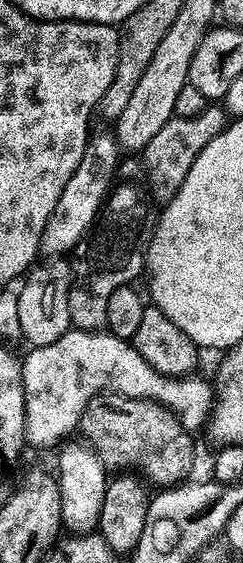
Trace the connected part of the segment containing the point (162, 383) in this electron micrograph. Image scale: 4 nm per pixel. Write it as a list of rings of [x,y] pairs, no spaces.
[[[68,329],[57,343],[37,345],[30,350],[31,354],[23,362],[23,386],[25,387],[25,425],[27,427],[27,441],[35,444],[39,449],[47,449],[50,445],[58,446],[71,431],[79,428],[79,420],[89,403],[102,393],[116,393],[122,397],[155,401],[163,406],[168,413],[174,415],[179,424],[188,431],[196,431],[208,424],[215,407],[216,393],[212,382],[203,377],[188,375],[185,377],[166,377],[161,371],[149,367],[145,359],[135,350],[130,340],[122,341],[108,331],[92,331],[89,329]]]

